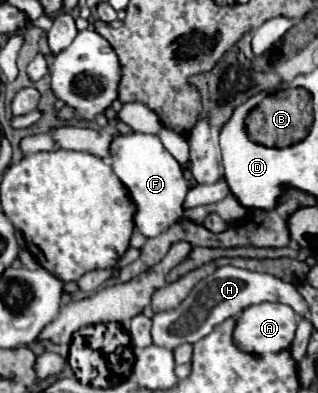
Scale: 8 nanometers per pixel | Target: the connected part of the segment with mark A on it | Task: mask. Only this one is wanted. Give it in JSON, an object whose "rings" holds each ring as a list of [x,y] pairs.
{"rings":[[[262,302],[240,314],[234,340],[246,352],[280,352],[290,348],[294,332],[296,314],[290,306]]]}

